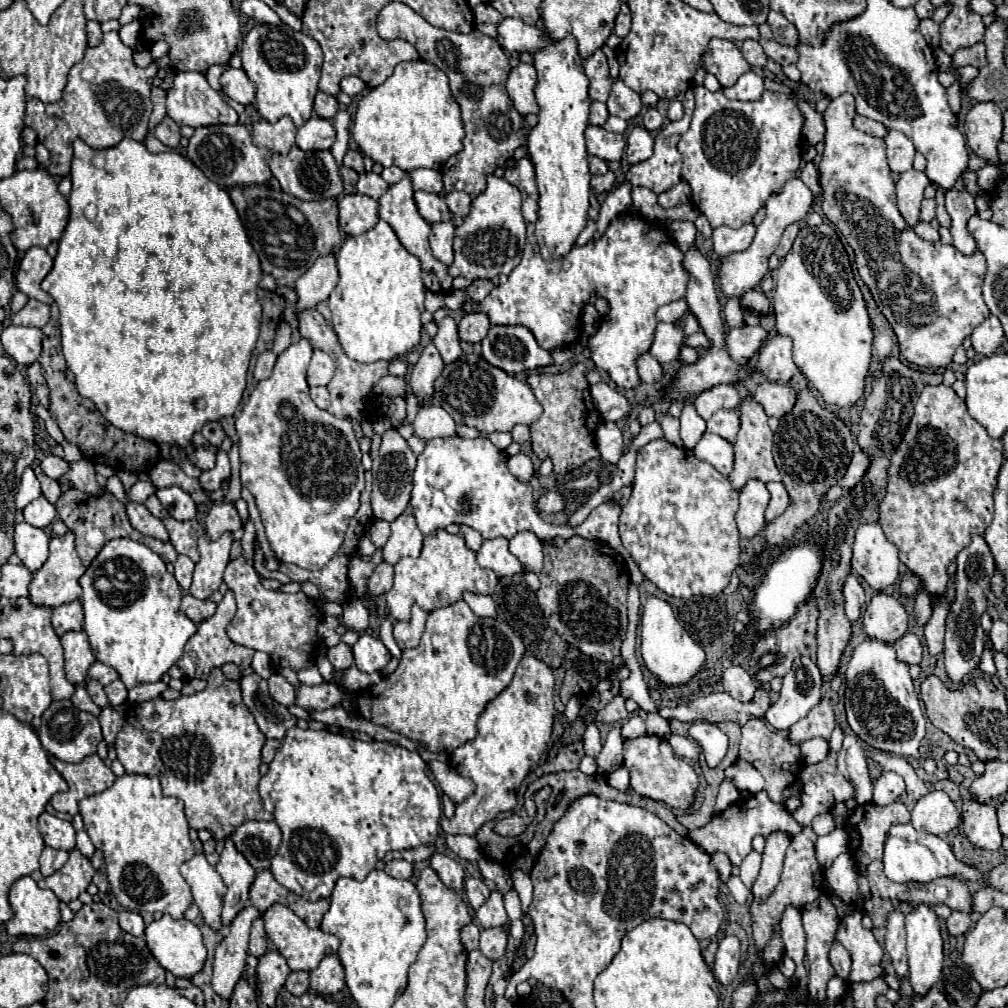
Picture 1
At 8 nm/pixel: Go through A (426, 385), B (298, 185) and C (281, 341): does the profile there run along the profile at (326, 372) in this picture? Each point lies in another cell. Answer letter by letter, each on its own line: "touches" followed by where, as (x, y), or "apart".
A: apart
B: apart
C: apart

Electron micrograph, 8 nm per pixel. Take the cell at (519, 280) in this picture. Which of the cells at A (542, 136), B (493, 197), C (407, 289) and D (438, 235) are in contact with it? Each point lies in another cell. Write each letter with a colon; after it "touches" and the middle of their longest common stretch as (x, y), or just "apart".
A: touches (537, 217)
B: touches (523, 219)
C: apart
D: apart

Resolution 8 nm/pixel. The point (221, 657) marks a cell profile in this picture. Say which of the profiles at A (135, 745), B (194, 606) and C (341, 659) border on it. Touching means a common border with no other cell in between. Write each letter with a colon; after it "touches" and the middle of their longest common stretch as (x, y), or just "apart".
A: touches (211, 669)
B: touches (208, 616)
C: apart

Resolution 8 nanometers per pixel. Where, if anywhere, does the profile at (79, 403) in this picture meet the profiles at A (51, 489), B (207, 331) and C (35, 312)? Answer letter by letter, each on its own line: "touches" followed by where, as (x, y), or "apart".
A: apart
B: touches (109, 421)
C: touches (49, 317)

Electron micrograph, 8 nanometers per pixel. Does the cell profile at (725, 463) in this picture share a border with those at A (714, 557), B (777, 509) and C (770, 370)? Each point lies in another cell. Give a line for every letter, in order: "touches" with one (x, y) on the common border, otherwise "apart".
A: touches (709, 464)
B: apart
C: apart

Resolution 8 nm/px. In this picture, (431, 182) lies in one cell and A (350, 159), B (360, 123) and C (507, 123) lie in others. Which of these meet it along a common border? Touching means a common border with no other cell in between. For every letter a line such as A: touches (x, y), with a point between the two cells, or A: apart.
A: apart
B: touches (425, 167)
C: touches (442, 181)

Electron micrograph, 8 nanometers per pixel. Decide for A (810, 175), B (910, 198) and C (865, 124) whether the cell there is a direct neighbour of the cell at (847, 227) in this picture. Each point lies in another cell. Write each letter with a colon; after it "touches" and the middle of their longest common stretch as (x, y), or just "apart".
A: touches (819, 180)
B: touches (899, 209)
C: touches (865, 132)

